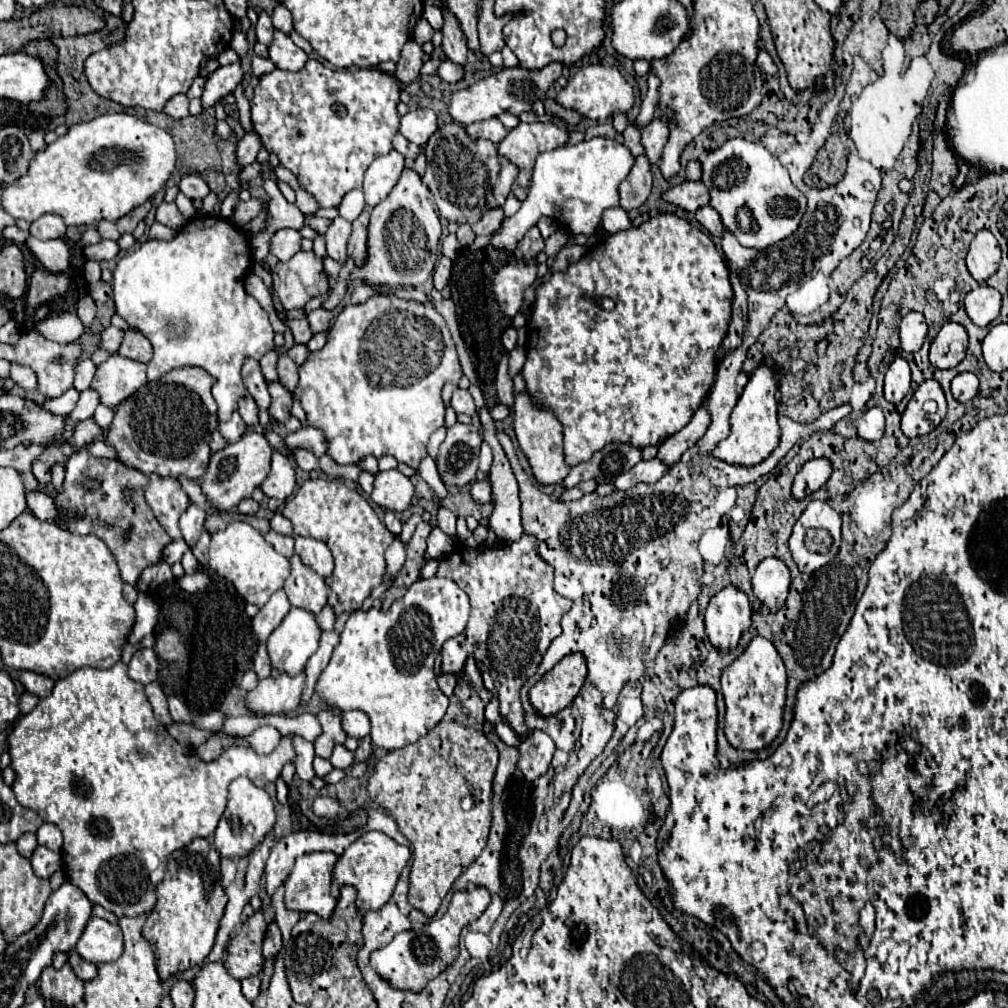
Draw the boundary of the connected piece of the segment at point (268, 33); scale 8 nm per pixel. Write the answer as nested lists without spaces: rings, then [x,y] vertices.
[[[260,13],[260,15],[258,15],[258,21],[256,21],[254,29],[256,29],[256,37],[258,37],[260,43],[264,43],[264,45],[270,45],[270,43],[272,43],[274,25],[272,25],[268,13]]]

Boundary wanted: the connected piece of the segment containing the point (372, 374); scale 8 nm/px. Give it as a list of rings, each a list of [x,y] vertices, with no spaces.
[[[374,295],[370,297],[368,301],[364,303],[358,303],[358,305],[346,305],[340,315],[336,317],[332,329],[328,331],[328,341],[326,345],[320,349],[320,351],[314,351],[310,355],[310,359],[306,359],[306,363],[302,363],[300,367],[300,381],[296,385],[296,389],[292,391],[292,397],[296,401],[300,401],[302,409],[306,411],[306,421],[310,427],[316,427],[320,429],[326,439],[328,439],[328,455],[340,463],[340,465],[356,465],[360,459],[368,457],[368,455],[374,455],[376,459],[384,457],[384,455],[392,455],[398,463],[406,463],[410,467],[418,467],[420,461],[428,455],[426,453],[426,443],[430,439],[430,435],[444,425],[444,411],[446,411],[446,405],[442,403],[442,387],[444,383],[454,383],[458,385],[462,377],[462,367],[460,367],[460,361],[458,361],[458,353],[456,353],[456,347],[454,347],[454,341],[450,337],[450,329],[446,327],[442,315],[432,307],[432,305],[422,305],[422,303],[414,303],[414,301],[406,301],[406,299],[400,299],[396,295]]]

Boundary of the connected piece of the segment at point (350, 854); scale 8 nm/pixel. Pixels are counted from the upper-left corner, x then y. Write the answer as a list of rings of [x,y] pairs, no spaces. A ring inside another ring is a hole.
[[[370,831],[364,837],[360,837],[358,841],[354,841],[344,855],[338,859],[336,867],[334,867],[334,877],[332,877],[332,897],[340,897],[340,887],[344,885],[352,885],[358,891],[356,897],[356,907],[360,913],[366,911],[376,911],[382,905],[388,903],[388,899],[394,893],[394,887],[398,883],[398,877],[402,873],[402,869],[406,867],[410,859],[410,849],[404,845],[398,845],[394,839],[390,839],[388,835],[382,835],[378,831]]]

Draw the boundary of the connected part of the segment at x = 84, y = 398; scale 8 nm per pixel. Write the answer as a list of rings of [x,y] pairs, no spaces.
[[[94,389],[82,391],[80,393],[80,399],[76,403],[76,409],[68,417],[68,429],[72,429],[74,423],[78,423],[82,417],[92,417],[94,407],[96,407],[96,401],[98,401],[98,393]]]

